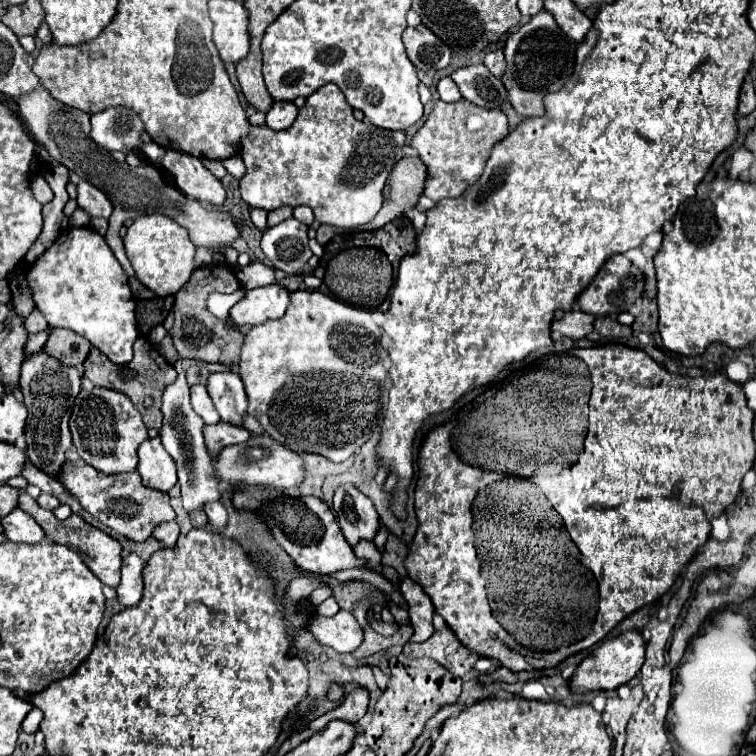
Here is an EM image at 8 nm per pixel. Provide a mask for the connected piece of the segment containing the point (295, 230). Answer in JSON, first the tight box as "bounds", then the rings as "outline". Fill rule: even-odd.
{"bounds":[261,216,313,274],"outline":[[[293,216],[263,232],[261,248],[275,268],[285,274],[301,274],[307,260],[313,256],[307,244],[307,226]]]}

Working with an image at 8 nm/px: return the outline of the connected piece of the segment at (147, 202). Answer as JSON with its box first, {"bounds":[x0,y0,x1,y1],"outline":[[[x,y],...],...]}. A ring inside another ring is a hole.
{"bounds":[17,88,241,276],"outline":[[[35,88],[33,92],[19,96],[17,104],[19,104],[19,114],[25,126],[31,130],[33,138],[41,142],[57,162],[61,162],[63,166],[67,166],[71,172],[85,178],[93,186],[101,188],[101,192],[105,192],[109,200],[113,202],[113,214],[109,216],[109,230],[105,234],[105,240],[109,248],[113,250],[115,258],[119,260],[119,264],[123,266],[123,270],[127,272],[127,276],[133,276],[133,268],[129,264],[129,258],[125,256],[123,240],[119,238],[119,228],[123,226],[125,220],[135,220],[137,216],[143,216],[143,214],[165,214],[189,230],[189,238],[195,246],[207,248],[211,254],[221,254],[227,246],[231,246],[237,238],[241,238],[239,226],[235,224],[235,218],[229,212],[207,210],[197,200],[185,198],[177,188],[167,186],[161,180],[161,172],[157,166],[143,164],[143,166],[131,168],[129,164],[115,162],[109,150],[95,144],[93,138],[89,136],[87,112],[69,108],[53,100],[53,96],[45,88]]]}

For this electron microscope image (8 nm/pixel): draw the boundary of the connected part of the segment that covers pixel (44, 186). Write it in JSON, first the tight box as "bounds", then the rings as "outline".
{"bounds":[31,176,53,204],"outline":[[[37,176],[31,180],[31,192],[39,204],[47,204],[53,200],[53,190],[49,188],[49,184],[43,176]]]}

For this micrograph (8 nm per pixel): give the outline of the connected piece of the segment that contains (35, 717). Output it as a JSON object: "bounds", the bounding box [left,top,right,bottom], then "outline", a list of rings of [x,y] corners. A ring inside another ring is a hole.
{"bounds":[23,708,43,734],"outline":[[[33,708],[27,716],[25,716],[25,720],[23,720],[23,732],[27,732],[27,734],[35,734],[37,730],[39,730],[39,722],[43,720],[43,712],[39,710],[39,708]]]}

